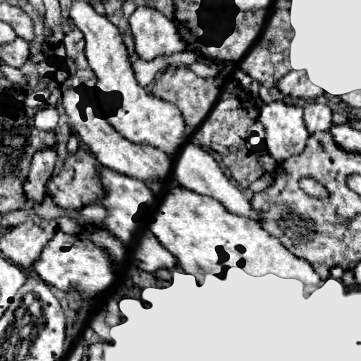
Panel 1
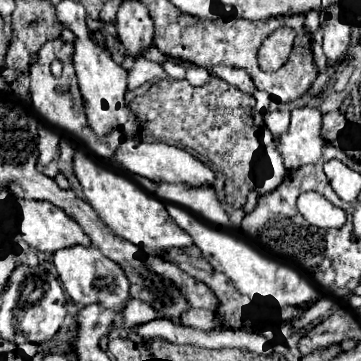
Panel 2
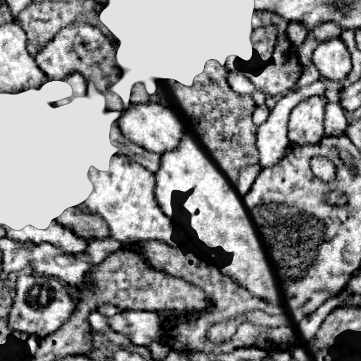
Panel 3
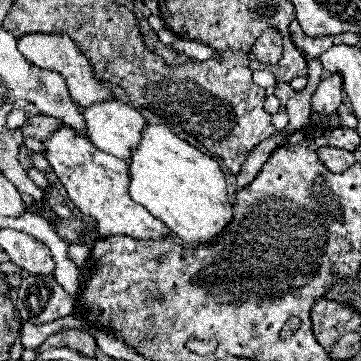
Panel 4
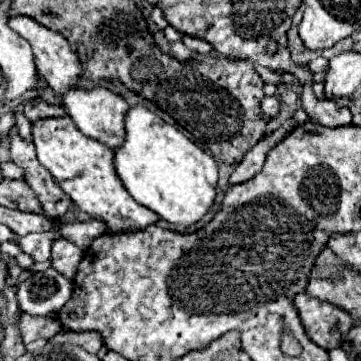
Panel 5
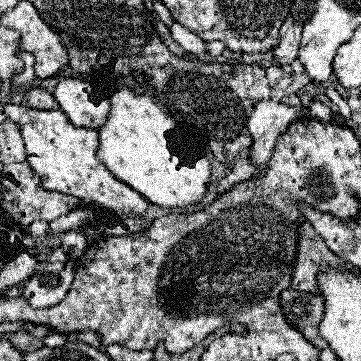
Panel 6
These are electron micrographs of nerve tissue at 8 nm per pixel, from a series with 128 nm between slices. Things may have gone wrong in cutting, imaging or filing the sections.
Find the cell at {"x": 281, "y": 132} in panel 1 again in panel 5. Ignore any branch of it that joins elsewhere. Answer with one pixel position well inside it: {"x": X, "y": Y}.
{"x": 347, "y": 72}

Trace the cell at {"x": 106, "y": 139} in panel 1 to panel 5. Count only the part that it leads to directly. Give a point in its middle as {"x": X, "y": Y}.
{"x": 55, "y": 60}

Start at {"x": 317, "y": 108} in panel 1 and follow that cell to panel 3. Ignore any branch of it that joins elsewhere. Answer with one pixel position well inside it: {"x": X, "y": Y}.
{"x": 354, "y": 95}

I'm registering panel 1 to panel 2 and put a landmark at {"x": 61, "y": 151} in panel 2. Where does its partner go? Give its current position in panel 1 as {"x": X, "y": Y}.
{"x": 59, "y": 174}

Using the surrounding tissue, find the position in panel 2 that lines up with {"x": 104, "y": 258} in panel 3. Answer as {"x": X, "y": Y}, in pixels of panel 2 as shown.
{"x": 102, "y": 250}

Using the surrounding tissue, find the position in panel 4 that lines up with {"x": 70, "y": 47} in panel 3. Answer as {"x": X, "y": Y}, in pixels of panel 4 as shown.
{"x": 56, "y": 53}

